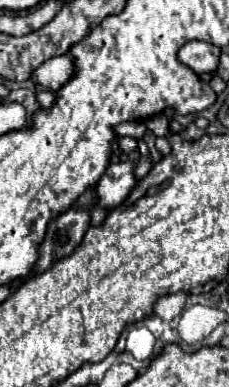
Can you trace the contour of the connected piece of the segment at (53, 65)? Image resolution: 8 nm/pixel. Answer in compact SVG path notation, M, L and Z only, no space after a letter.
M60 55L50 61L44 61L38 69L32 73L32 81L36 85L42 85L50 91L58 89L58 85L64 85L70 79L70 73L74 73L74 61L70 55Z

